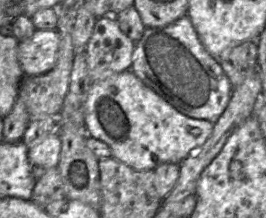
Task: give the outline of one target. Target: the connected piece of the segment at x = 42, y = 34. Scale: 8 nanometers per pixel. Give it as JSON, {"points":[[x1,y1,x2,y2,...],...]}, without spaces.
{"points":[[36,29,29,38,19,41,17,58,23,75,35,76,51,70,56,63,59,39,56,29]]}

